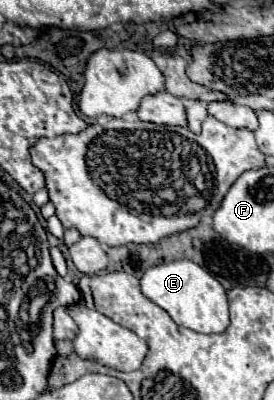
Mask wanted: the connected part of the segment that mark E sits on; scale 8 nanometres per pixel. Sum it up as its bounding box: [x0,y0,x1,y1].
[140,259,228,333]

